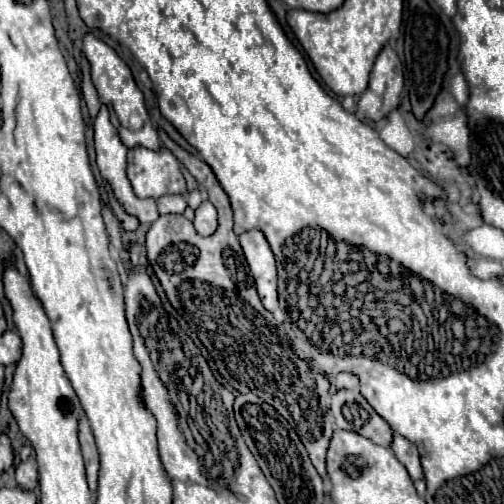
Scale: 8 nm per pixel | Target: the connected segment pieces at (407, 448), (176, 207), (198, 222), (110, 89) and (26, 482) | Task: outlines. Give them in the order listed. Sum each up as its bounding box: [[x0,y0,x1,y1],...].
[[391,433,423,479],[157,195,187,213],[193,201,217,237],[83,33,161,151],[15,453,37,489]]

